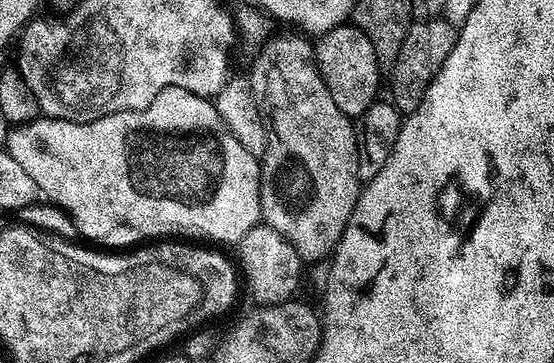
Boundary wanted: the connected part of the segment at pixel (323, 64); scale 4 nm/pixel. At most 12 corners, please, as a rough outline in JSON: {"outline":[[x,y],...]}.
{"outline":[[357,25],[314,41],[333,102],[358,118],[375,103],[381,61]]}

